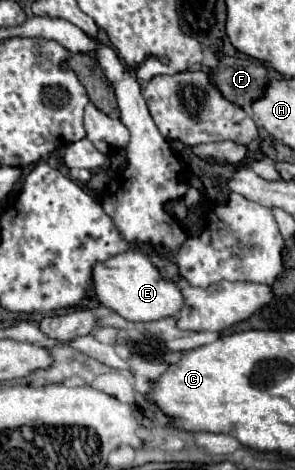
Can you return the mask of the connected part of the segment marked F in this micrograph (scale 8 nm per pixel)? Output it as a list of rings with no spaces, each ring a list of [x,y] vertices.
[[[222,57],[220,67],[212,71],[212,83],[230,99],[238,103],[238,107],[248,107],[254,99],[258,99],[266,87],[266,67],[256,63],[250,57]]]

